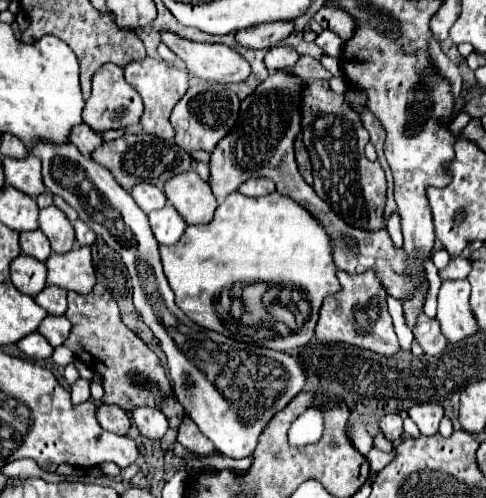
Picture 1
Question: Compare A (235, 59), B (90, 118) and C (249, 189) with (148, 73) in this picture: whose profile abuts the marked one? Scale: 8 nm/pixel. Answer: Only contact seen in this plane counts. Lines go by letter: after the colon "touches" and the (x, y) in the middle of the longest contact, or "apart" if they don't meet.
A: touches (187, 71)
B: touches (136, 91)
C: apart

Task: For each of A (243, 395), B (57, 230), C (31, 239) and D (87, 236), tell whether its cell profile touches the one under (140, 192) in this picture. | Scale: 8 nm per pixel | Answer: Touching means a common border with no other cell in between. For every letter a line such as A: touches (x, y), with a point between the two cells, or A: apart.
A: touches (136, 203)
B: apart
C: apart
D: apart

